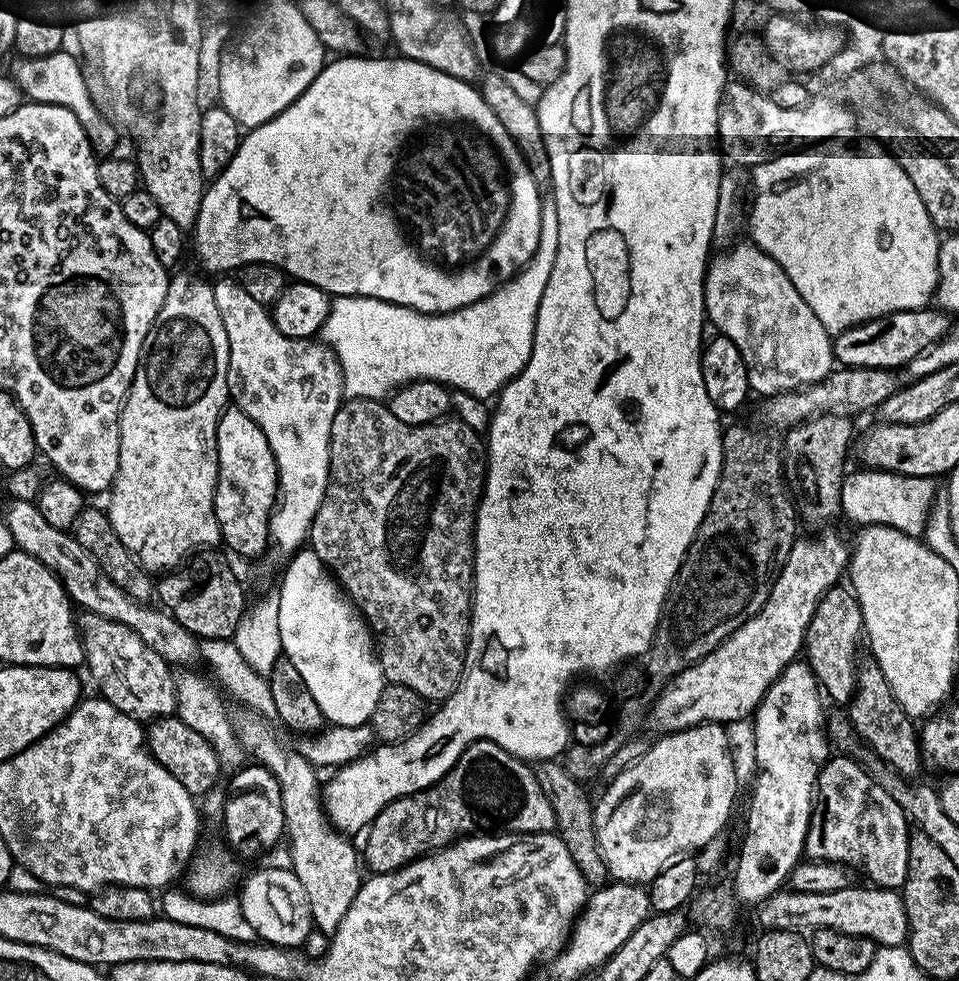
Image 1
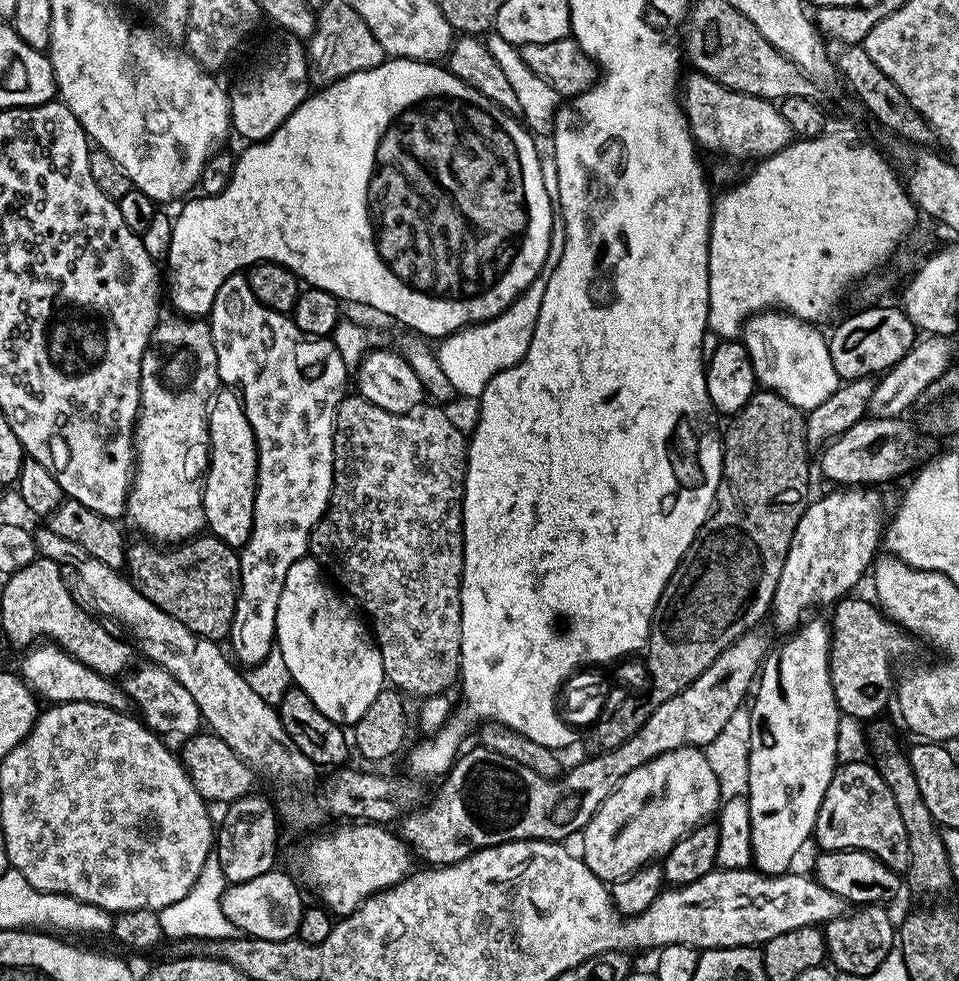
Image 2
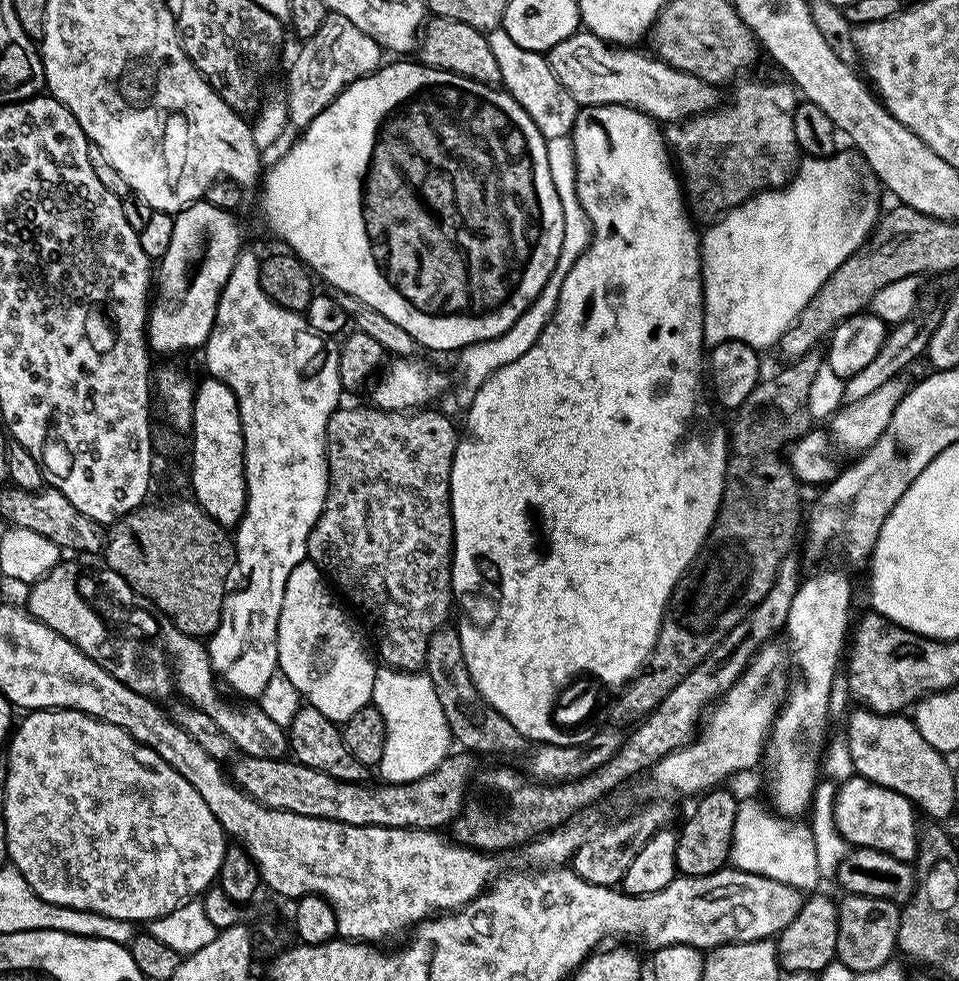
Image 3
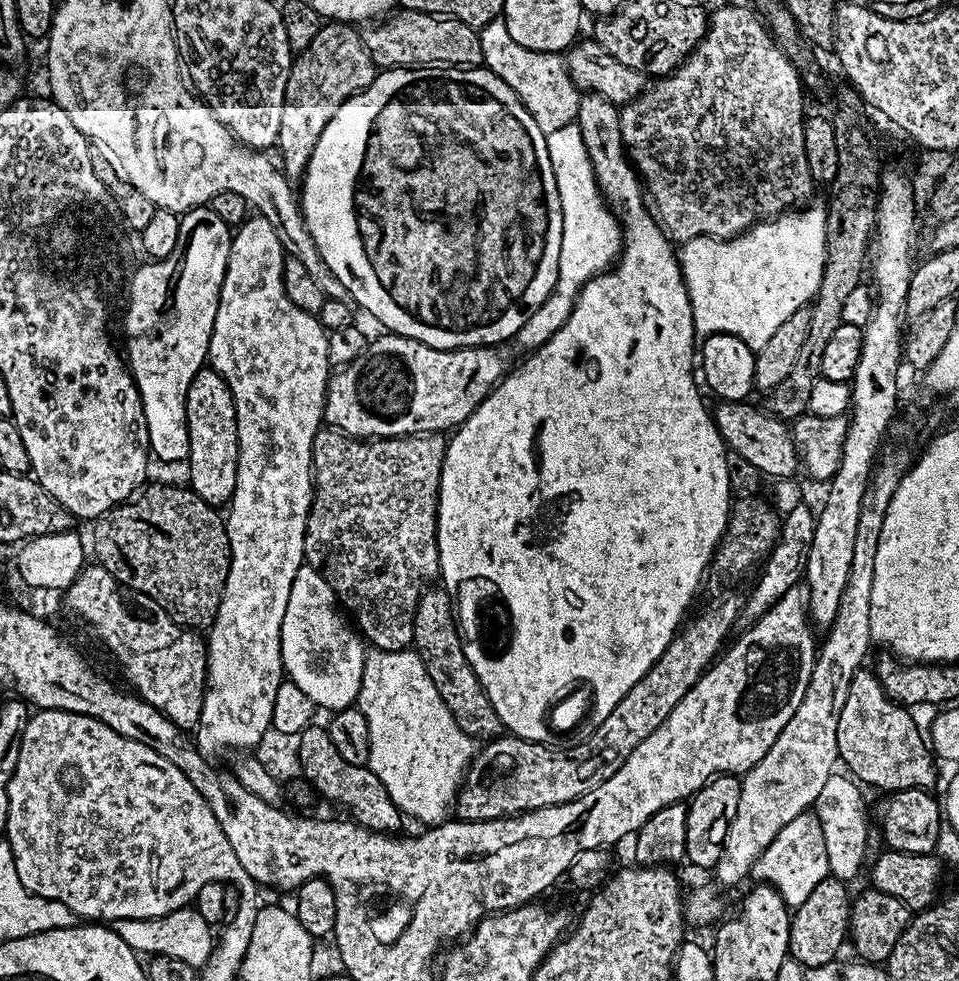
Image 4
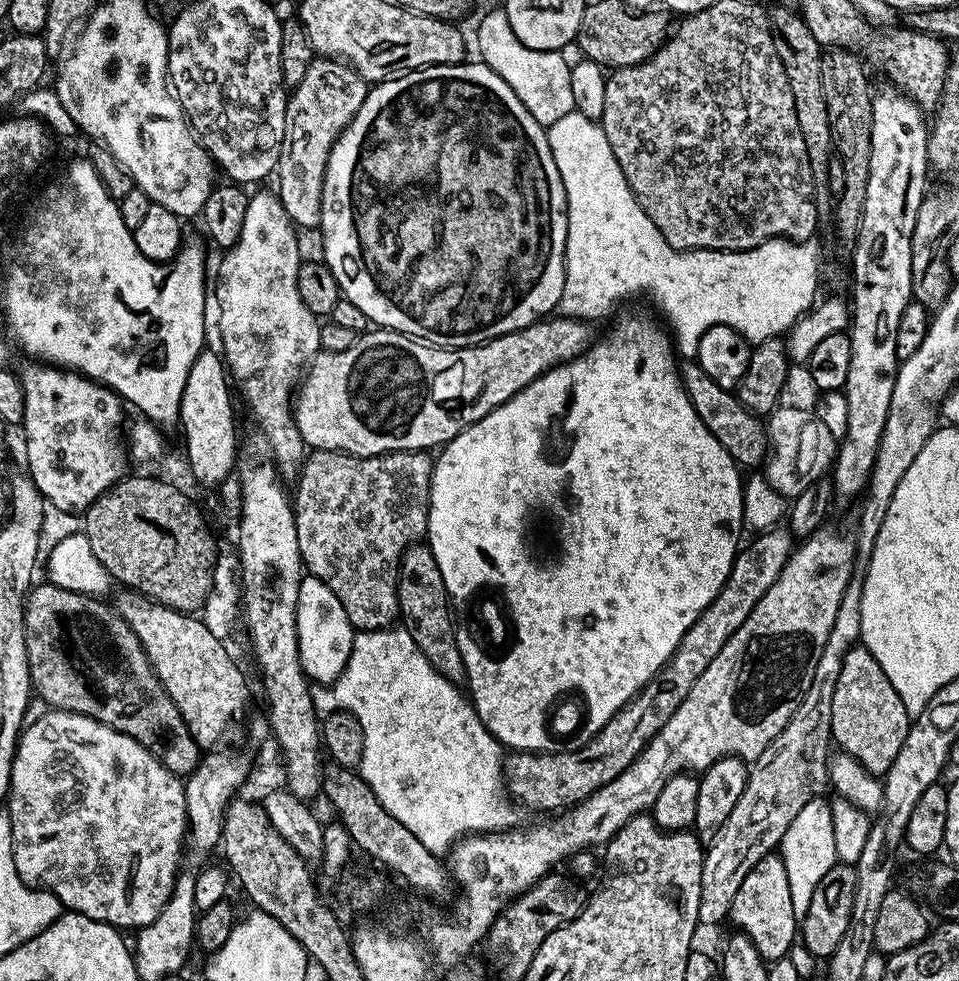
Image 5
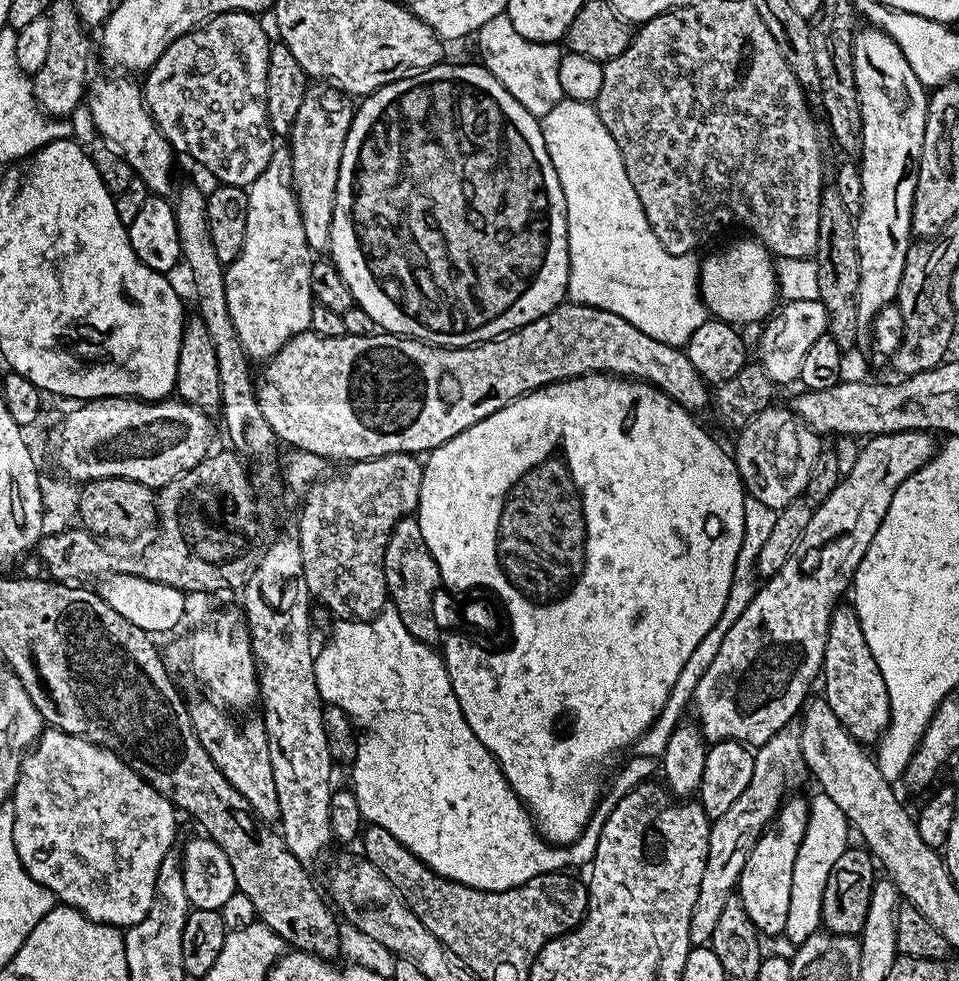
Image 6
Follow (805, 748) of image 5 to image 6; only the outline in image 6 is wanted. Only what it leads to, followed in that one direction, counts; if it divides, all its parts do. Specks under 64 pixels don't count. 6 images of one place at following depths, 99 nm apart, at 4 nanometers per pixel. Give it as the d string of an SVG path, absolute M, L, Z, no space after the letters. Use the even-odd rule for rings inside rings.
M796 726L784 728L774 738L759 745L755 749L754 774L750 778L750 786L711 825L708 833L708 857L706 870L702 870L702 886L698 886L698 902L694 902L694 910L690 914L689 940L693 946L704 946L709 943L714 934L714 926L718 922L722 909L733 899L737 891L742 866L746 866L748 852L761 832L767 828L769 822L776 817L780 805L789 795L797 791L796 788L809 775L806 762L803 760L800 729Z

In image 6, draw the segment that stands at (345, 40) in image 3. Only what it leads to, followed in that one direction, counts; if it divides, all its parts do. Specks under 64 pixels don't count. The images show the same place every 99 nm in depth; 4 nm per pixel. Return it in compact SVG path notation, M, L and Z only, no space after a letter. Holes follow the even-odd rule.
M316 82L309 87L290 133L291 185L302 214L302 230L306 230L306 242L316 254L327 253L332 247L332 223L342 150L346 146L353 115L353 101L345 93L327 82Z

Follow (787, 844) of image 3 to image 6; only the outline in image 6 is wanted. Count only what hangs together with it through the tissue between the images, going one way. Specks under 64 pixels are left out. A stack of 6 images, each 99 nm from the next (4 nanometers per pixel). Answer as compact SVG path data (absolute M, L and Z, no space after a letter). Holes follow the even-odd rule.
M817 791L816 796L809 799L806 834L803 835L802 845L798 848L795 858L794 878L790 892L790 914L786 918L783 935L792 944L800 945L813 936L821 927L822 891L825 890L826 880L839 855L849 847L850 825L847 817L835 802L824 792Z

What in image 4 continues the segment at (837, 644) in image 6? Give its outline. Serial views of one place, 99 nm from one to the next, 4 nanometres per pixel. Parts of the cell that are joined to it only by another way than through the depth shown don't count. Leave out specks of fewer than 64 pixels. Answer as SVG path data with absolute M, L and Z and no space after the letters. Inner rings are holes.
M875 671L856 672L842 714L838 714L839 763L870 786L888 794L906 788L935 789L937 761L926 743L925 733L924 736L920 733L915 718L908 712L911 711L905 705L897 704L884 693Z

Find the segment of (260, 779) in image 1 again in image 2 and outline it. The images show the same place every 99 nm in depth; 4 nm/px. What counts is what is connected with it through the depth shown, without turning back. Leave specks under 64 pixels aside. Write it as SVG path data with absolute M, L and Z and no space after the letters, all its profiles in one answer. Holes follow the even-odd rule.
M253 794L251 796L243 796L235 800L233 804L227 805L223 809L224 821L219 821L218 827L214 832L214 862L218 866L222 866L222 874L228 879L229 884L241 884L242 882L250 882L254 878L262 878L262 874L273 871L277 867L276 864L276 816L278 820L278 812L272 809L272 804L264 796L259 796L259 794Z

